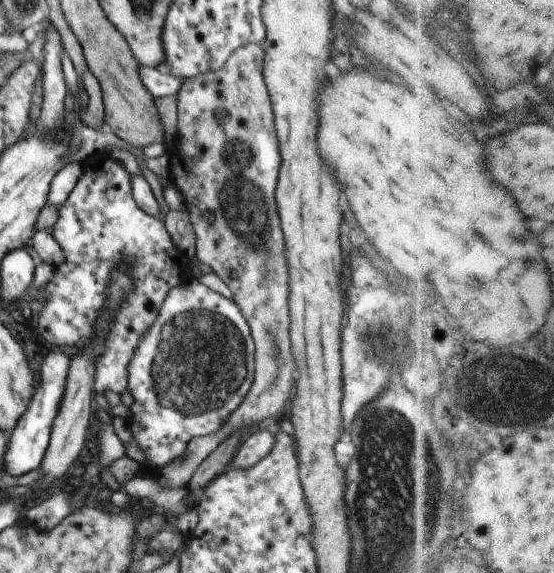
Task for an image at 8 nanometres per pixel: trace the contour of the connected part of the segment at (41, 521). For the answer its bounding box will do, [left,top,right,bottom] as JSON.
[24,492,74,532]

